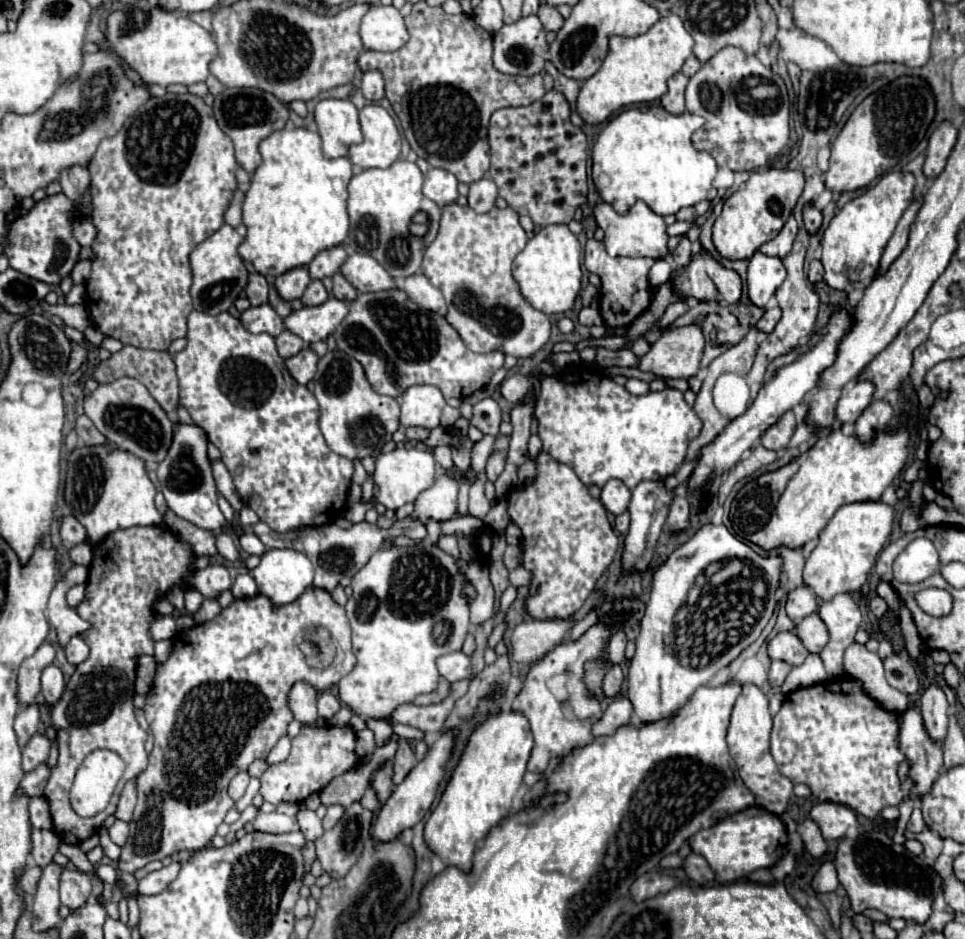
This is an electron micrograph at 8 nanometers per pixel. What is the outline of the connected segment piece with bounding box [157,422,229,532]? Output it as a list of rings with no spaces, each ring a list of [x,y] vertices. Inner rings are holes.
[[[175,422],[173,428],[173,442],[163,462],[157,464],[157,480],[161,486],[161,492],[167,500],[167,506],[181,518],[197,524],[205,530],[225,530],[229,522],[221,514],[217,506],[217,488],[213,480],[211,460],[207,456],[207,434],[197,424],[185,424]]]

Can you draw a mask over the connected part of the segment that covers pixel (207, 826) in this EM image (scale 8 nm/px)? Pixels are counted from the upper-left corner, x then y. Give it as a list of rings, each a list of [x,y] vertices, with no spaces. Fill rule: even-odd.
[[[307,588],[295,602],[287,604],[287,606],[281,606],[281,608],[273,608],[269,598],[265,596],[253,596],[253,598],[241,598],[241,600],[235,600],[229,608],[225,608],[221,612],[221,618],[213,618],[213,622],[205,622],[205,626],[195,626],[191,630],[183,630],[179,632],[175,638],[173,638],[173,654],[171,658],[165,662],[165,664],[159,664],[157,666],[157,674],[155,674],[155,680],[153,680],[153,692],[151,696],[147,696],[147,702],[145,702],[145,718],[149,722],[149,730],[155,738],[155,746],[149,754],[149,766],[145,768],[145,772],[141,772],[137,776],[137,794],[139,794],[139,800],[137,800],[137,806],[135,806],[135,812],[133,812],[133,820],[129,822],[131,830],[129,830],[129,838],[127,838],[127,844],[121,848],[121,856],[119,856],[119,870],[121,872],[135,872],[139,868],[143,868],[145,864],[153,862],[153,860],[163,860],[165,856],[171,856],[179,850],[199,850],[207,844],[211,844],[215,832],[217,832],[217,826],[223,822],[227,810],[231,810],[235,806],[235,802],[229,798],[227,794],[227,784],[229,780],[241,772],[241,770],[247,770],[247,766],[253,762],[253,760],[265,760],[267,754],[271,752],[271,748],[277,744],[277,740],[281,736],[287,734],[287,724],[293,720],[293,714],[289,710],[289,704],[287,704],[287,696],[289,696],[289,690],[293,688],[295,682],[307,682],[311,684],[317,692],[323,692],[331,686],[335,686],[345,674],[349,674],[355,666],[355,654],[351,650],[351,628],[349,628],[349,620],[345,616],[345,608],[339,606],[331,594],[327,590],[321,590],[321,588]],[[307,628],[327,628],[329,634],[331,634],[331,640],[337,642],[337,658],[331,666],[323,668],[323,670],[317,670],[317,668],[311,668],[305,664],[303,660],[303,652],[297,648],[297,642],[299,638],[303,636],[303,630]]]

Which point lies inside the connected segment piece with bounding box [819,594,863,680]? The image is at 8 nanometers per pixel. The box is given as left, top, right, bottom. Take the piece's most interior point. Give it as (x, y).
(841, 616)

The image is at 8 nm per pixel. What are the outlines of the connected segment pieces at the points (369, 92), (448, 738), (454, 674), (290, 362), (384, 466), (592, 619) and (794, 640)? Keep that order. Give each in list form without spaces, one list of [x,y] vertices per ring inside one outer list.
[[[369,70],[363,74],[363,84],[361,84],[361,90],[363,90],[363,96],[369,100],[369,102],[379,102],[385,94],[385,82],[383,82],[383,76],[379,70]]]
[[[445,730],[443,734],[439,734],[439,738],[429,746],[427,756],[421,762],[417,762],[417,766],[393,790],[389,800],[383,804],[383,808],[379,812],[379,818],[375,822],[375,828],[373,828],[373,836],[377,840],[393,840],[393,838],[397,838],[405,828],[415,826],[425,816],[425,812],[431,808],[431,804],[433,804],[433,800],[437,796],[437,790],[439,790],[439,784],[441,784],[441,780],[445,776],[445,766],[447,766],[447,762],[451,758],[453,742],[455,742],[455,732],[453,730]]]
[[[451,652],[437,660],[439,674],[449,682],[469,680],[471,678],[471,658],[463,652]]]
[[[303,348],[299,354],[295,354],[295,356],[291,356],[291,358],[285,360],[285,364],[287,364],[291,376],[293,376],[299,384],[303,384],[303,386],[315,376],[315,372],[317,372],[317,362],[319,362],[319,356],[317,356],[317,352],[311,350],[311,348]]]
[[[399,446],[389,454],[377,458],[377,468],[373,472],[375,496],[387,510],[397,510],[407,502],[413,502],[419,492],[427,490],[435,480],[435,460],[429,452],[417,448]]]
[[[591,610],[583,620],[575,622],[573,628],[571,628],[571,636],[569,636],[569,638],[571,638],[571,640],[579,640],[579,638],[581,638],[581,636],[583,636],[583,634],[597,622],[597,616],[599,616],[597,610]]]
[[[781,632],[769,642],[767,654],[771,660],[783,660],[791,666],[799,666],[809,652],[805,650],[805,646],[801,646],[801,640],[793,632]]]

